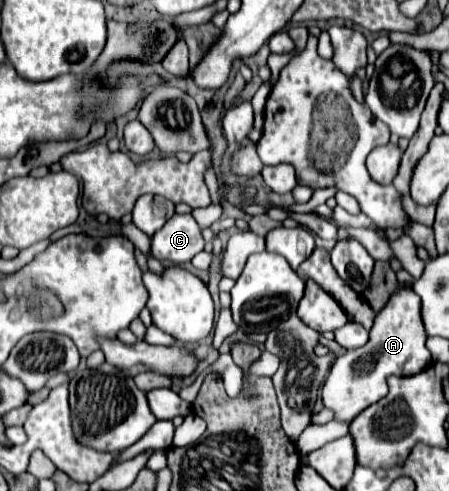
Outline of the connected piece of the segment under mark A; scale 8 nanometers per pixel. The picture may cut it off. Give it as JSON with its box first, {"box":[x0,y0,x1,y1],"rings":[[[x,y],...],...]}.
{"box":[321,285,431,423],"rings":[[[399,285],[383,311],[377,313],[375,325],[369,331],[369,341],[363,347],[347,351],[339,357],[321,389],[323,407],[331,409],[335,421],[351,423],[365,407],[387,395],[387,375],[415,375],[431,365],[431,353],[425,347],[425,327],[421,321],[421,299],[407,285]]]}

